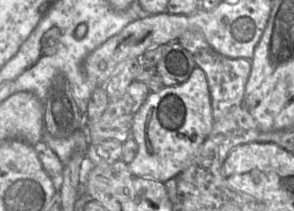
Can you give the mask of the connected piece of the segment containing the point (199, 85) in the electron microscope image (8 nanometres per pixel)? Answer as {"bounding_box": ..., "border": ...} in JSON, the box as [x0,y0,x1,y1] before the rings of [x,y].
{"bounding_box":[128,66,212,183],"border":[[[196,66],[187,81],[176,86],[165,86],[156,93],[150,92],[134,115],[131,138],[137,143],[138,151],[128,164],[130,172],[162,183],[174,179],[190,165],[212,126],[212,106],[206,75]]]}

